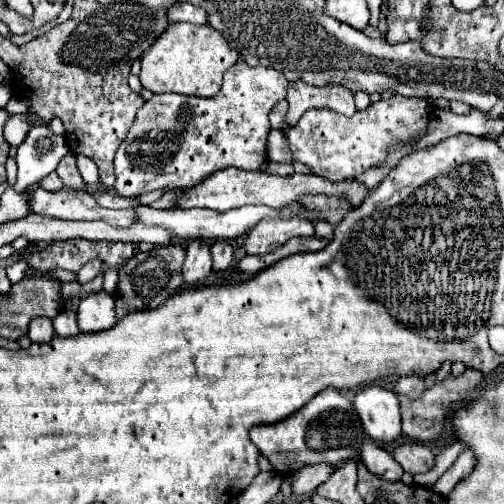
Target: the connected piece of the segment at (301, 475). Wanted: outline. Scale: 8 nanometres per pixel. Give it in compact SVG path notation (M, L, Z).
M315 464L315 466L305 466L297 472L293 472L289 476L291 486L293 486L293 494L295 496L309 496L315 492L315 488L319 484L323 484L329 474L333 472L333 466L329 464Z

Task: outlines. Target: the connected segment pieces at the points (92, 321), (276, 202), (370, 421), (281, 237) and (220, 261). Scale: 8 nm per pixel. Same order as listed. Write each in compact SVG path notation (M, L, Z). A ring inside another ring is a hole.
M99 290L81 298L77 308L77 324L81 332L101 332L115 322L115 300L109 292Z
M227 168L227 170L219 170L215 174L211 174L207 180L203 180L201 184L183 190L183 198L179 202L181 208L211 208L217 212L227 212L233 208L241 208L241 206L249 206L249 204L261 204L261 206L269 206L273 210L281 208L289 208L289 204L299 204L301 196L315 196L315 194L323 194L323 196L337 196L339 200L345 200L351 208L357 208L359 204L363 204L363 200L369 196L369 188L365 188L365 184L357 182L357 180L347 180L347 182L329 182L321 176L315 174L291 174L291 176L277 176L277 174L267 174L267 172L247 172L241 168Z
M375 384L361 386L353 404L365 432L375 442L395 442L401 436L399 400L393 390Z
M269 218L261 220L251 228L245 236L245 252L247 254L267 254L285 244L293 236L315 236L313 222L301 218Z
M217 240L211 246L211 256L213 256L213 270L217 272L229 270L233 262L233 248L227 244L227 240Z

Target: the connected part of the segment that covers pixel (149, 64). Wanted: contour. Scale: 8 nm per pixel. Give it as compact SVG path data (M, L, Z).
M177 22L171 24L141 56L141 84L143 88L159 92L177 92L189 96L215 96L221 88L223 74L239 60L239 54L229 48L225 38L211 26L195 26Z

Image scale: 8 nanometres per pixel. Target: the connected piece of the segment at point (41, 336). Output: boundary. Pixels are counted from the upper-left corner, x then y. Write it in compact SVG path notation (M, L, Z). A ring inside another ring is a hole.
M33 318L29 322L29 332L27 336L31 338L31 342L49 342L53 338L55 330L53 330L53 324L51 324L51 318Z

